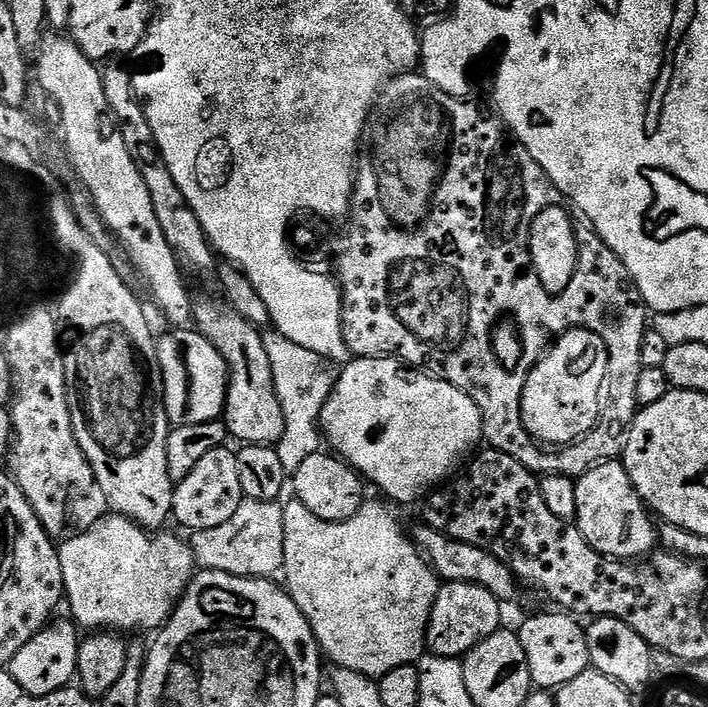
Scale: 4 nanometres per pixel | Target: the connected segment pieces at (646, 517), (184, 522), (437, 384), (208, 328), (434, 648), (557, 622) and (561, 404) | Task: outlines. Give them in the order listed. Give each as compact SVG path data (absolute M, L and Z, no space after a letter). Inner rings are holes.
M619 459L594 465L576 480L576 493L578 514L575 526L582 538L586 538L586 542L598 550L598 554L611 556L614 560L636 562L647 557L657 547L657 521L643 498L636 493L635 486L630 482L630 474L626 474Z
M225 446L210 450L182 478L180 484L172 489L172 514L171 519L177 520L182 527L192 532L210 530L210 526L222 526L222 522L230 522L238 506L246 499L242 490L242 481L238 475L238 458L231 447Z
M386 356L352 358L339 369L333 392L321 410L319 429L327 447L335 455L360 473L371 487L373 484L381 488L389 496L389 501L397 500L400 504L423 501L433 489L445 483L484 440L482 414L474 398L427 371Z
M197 303L194 308L194 324L198 331L215 346L218 354L222 354L228 367L228 401L222 417L228 428L228 435L233 441L240 440L241 445L271 444L275 446L283 438L286 423L278 394L275 393L274 376L271 374L270 359L267 358L266 347L263 346L261 329L246 322L246 318L229 310L223 303L220 304Z
M470 582L441 583L428 623L427 651L438 656L467 656L470 650L474 650L474 646L478 646L478 642L501 631L500 608L502 601L494 598L494 594L482 586L474 586Z
M563 610L552 611L556 612L540 612L518 628L522 650L526 650L526 662L530 662L530 678L540 690L555 690L566 686L566 682L578 678L578 674L590 667L585 625L575 615Z
M572 329L556 338L523 387L522 422L528 434L540 444L561 448L595 429L603 412L608 366L604 336L588 329Z

